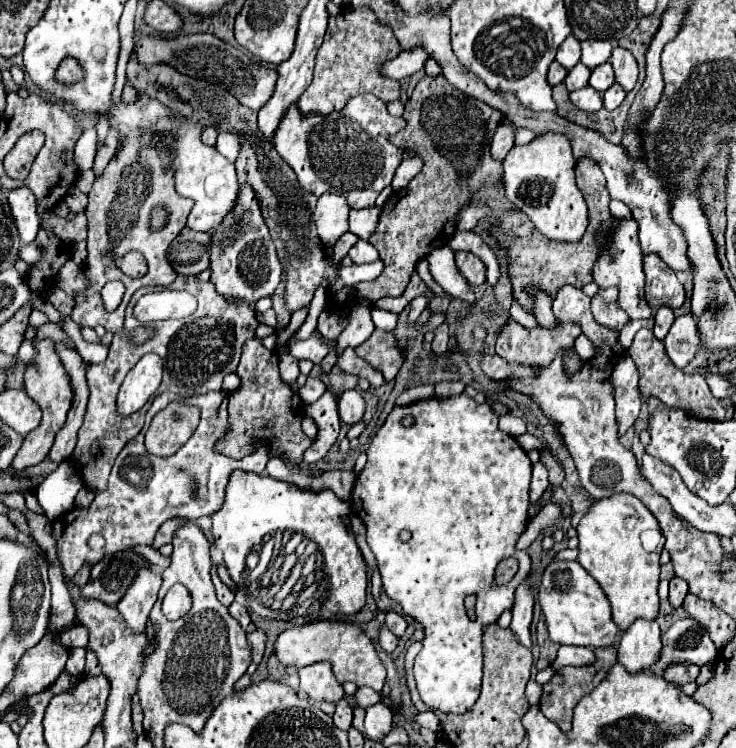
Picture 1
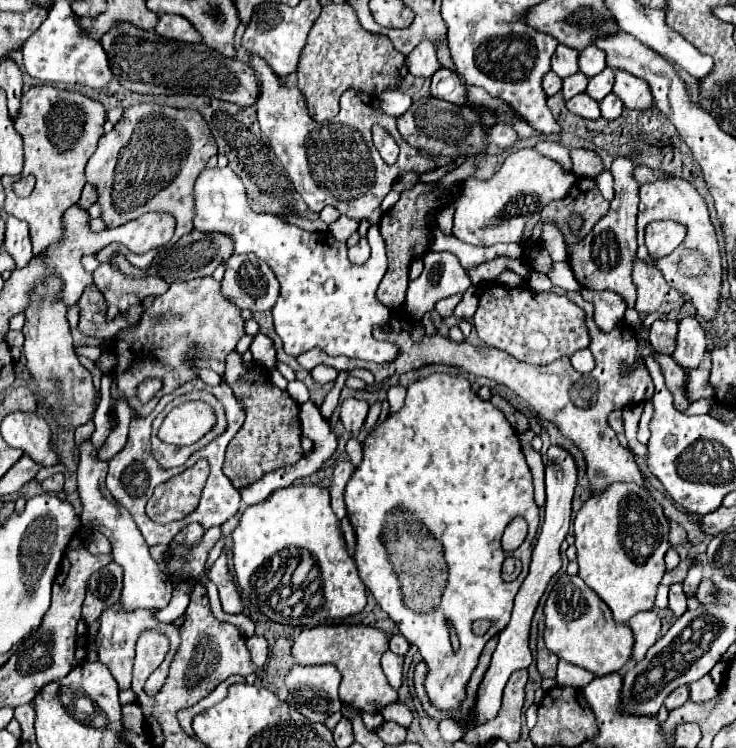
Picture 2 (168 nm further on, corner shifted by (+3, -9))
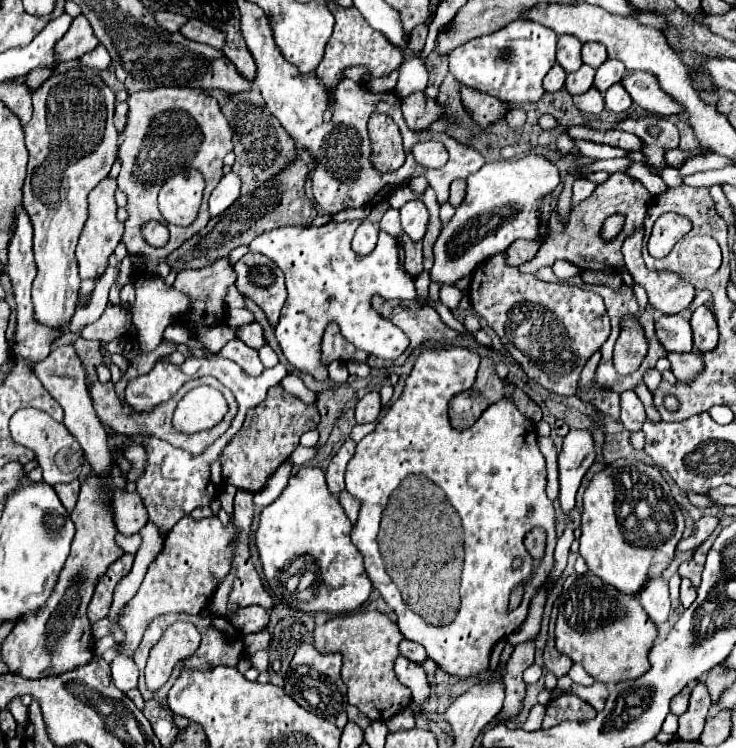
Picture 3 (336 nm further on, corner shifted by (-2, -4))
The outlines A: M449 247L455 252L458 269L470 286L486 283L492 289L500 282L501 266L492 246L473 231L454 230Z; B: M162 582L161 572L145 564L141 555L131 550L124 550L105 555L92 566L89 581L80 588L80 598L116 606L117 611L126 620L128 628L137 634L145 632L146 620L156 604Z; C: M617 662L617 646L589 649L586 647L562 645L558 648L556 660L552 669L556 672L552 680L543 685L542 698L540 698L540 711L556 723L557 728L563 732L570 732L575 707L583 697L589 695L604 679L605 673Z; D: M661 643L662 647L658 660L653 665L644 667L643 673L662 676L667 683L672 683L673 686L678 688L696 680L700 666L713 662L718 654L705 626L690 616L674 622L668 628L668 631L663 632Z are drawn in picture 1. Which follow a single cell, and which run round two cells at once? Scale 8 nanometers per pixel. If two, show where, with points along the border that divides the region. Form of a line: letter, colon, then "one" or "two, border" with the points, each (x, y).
A: two, border (454, 251), (466, 250), (475, 254), (485, 265), (486, 282)
B: two, border (144, 564), (136, 571), (132, 582), (115, 605)
C: two, border (594, 650), (595, 660), (593, 662), (585, 666), (563, 666), (556, 672)
D: two, border (699, 666), (693, 663), (675, 663), (664, 669), (661, 675)

